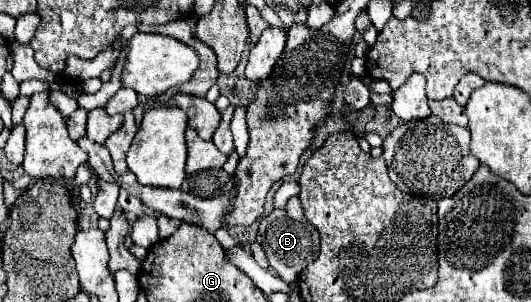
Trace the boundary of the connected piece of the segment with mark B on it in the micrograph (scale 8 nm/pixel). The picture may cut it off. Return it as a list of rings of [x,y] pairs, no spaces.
[[[290,197],[288,203],[282,209],[274,209],[270,215],[262,217],[260,221],[260,231],[258,231],[258,241],[264,247],[268,255],[270,267],[276,269],[276,273],[286,281],[294,283],[300,275],[300,271],[310,265],[318,253],[320,253],[320,237],[316,227],[304,217],[302,205],[298,197]]]

